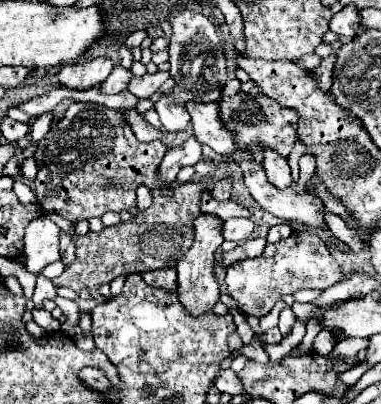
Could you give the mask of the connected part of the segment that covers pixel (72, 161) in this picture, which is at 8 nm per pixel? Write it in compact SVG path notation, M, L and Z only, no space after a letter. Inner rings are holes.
M74 102L66 110L64 118L60 122L56 122L56 132L48 132L48 138L38 142L38 148L42 148L42 146L46 150L38 150L34 156L36 164L38 164L38 180L34 182L34 192L40 200L40 204L48 212L58 212L66 220L72 220L72 222L82 220L82 218L102 216L104 212L132 210L132 208L136 208L136 188L140 184L146 184L148 188L164 186L156 178L156 168L160 166L160 162L166 154L166 146L160 140L146 142L146 144L138 142L134 132L130 130L130 126L124 124L122 116L112 108ZM106 178L112 178L114 182L106 184Z

